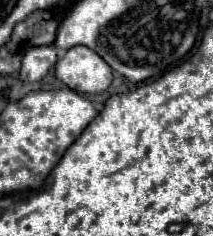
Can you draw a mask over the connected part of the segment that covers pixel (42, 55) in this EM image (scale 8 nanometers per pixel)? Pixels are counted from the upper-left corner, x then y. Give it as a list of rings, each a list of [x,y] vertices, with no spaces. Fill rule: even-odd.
[[[53,45],[45,47],[33,47],[23,55],[19,79],[21,81],[39,81],[47,75],[47,71],[55,65],[57,53]]]

